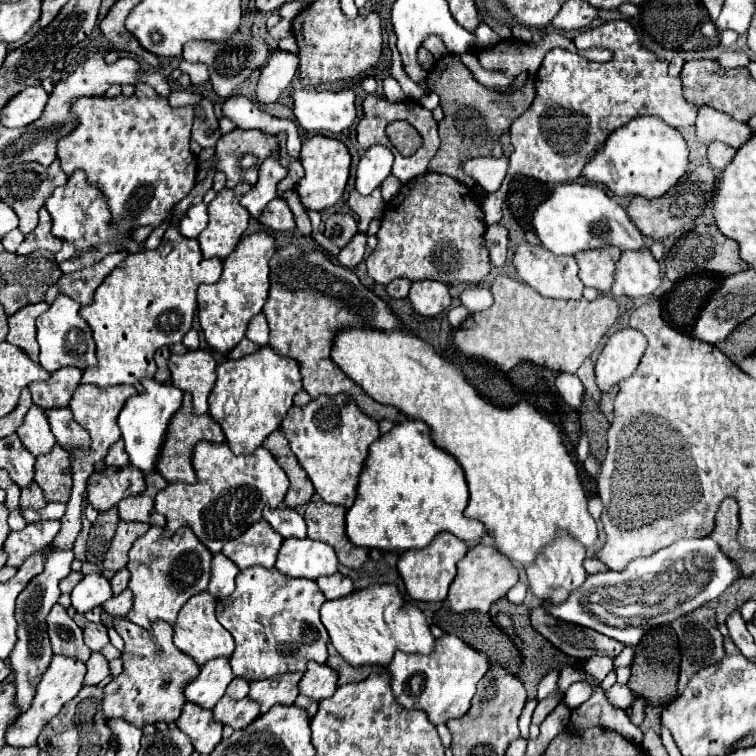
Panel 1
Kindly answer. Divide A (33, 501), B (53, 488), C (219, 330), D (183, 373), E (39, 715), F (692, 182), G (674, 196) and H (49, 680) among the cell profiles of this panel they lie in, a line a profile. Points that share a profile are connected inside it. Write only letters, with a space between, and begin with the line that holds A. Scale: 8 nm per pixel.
A
B
C
D
E H
F G

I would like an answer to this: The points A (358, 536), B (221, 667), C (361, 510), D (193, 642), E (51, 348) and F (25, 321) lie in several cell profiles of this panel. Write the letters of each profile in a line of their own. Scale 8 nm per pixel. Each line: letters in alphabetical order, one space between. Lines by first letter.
A C
B
D
E
F

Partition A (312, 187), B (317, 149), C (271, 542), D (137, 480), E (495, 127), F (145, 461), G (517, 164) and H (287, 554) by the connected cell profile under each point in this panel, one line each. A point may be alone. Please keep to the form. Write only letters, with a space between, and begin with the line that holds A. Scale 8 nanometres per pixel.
A B
C
D
E
F
G
H

